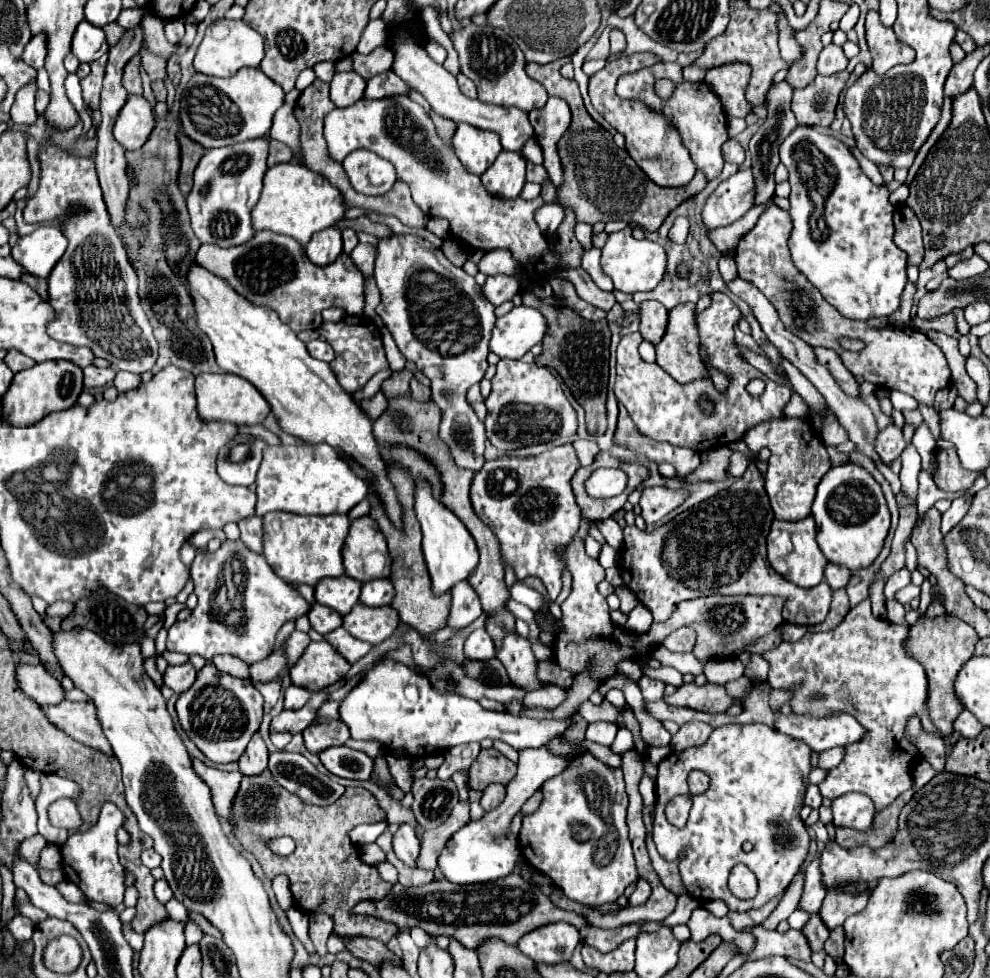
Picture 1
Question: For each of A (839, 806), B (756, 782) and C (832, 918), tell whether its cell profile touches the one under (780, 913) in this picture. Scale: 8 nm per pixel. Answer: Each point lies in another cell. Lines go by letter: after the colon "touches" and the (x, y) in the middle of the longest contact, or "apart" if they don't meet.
A: apart
B: touches (791, 880)
C: apart

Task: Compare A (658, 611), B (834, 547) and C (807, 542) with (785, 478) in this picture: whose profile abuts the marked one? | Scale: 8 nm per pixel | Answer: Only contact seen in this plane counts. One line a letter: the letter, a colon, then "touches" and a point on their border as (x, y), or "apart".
A: touches (768, 497)
B: touches (816, 489)
C: touches (792, 521)

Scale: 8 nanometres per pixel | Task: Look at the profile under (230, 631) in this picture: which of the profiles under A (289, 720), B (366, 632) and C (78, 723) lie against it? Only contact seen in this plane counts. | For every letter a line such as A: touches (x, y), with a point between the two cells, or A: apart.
A: apart
B: apart
C: apart

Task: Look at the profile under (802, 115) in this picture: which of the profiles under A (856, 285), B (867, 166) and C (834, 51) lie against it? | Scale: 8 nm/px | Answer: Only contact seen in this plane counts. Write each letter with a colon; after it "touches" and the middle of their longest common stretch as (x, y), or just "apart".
A: touches (808, 126)
B: apart
C: touches (831, 74)

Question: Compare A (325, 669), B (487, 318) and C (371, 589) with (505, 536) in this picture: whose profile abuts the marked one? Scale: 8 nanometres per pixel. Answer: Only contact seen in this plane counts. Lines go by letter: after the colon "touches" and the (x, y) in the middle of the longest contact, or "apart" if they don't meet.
A: apart
B: touches (482, 468)
C: apart

